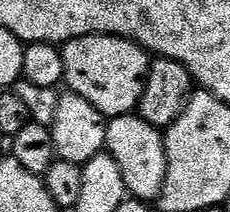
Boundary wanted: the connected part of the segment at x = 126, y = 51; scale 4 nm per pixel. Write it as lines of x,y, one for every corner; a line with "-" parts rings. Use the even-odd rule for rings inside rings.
87,35
63,44
64,83
78,97
86,97
105,117
130,115
139,108
148,76
149,52
121,35

